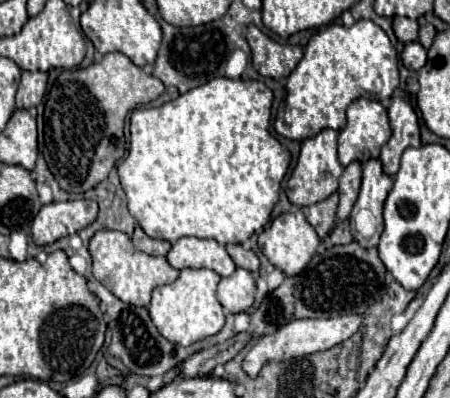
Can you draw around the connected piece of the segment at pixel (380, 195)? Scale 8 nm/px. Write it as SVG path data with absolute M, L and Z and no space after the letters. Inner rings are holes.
M368 160L364 164L364 174L362 174L362 188L360 188L360 196L350 212L350 232L354 236L354 240L362 246L362 248L372 248L372 246L378 246L378 240L382 236L382 230L384 230L384 220L382 220L382 210L384 210L384 200L388 196L388 192L392 190L392 178L388 178L384 172L382 172L382 166L380 166L380 160ZM362 208L368 208L372 212L372 218L374 218L374 234L372 236L362 236L356 226L354 226L354 218L356 214L362 210Z

